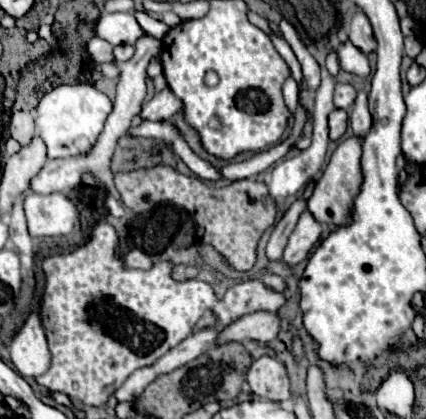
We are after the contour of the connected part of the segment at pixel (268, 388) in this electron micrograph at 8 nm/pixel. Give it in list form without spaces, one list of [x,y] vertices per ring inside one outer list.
[[[263,356],[255,360],[247,372],[247,382],[257,398],[275,402],[287,402],[291,398],[285,366],[275,358]]]

